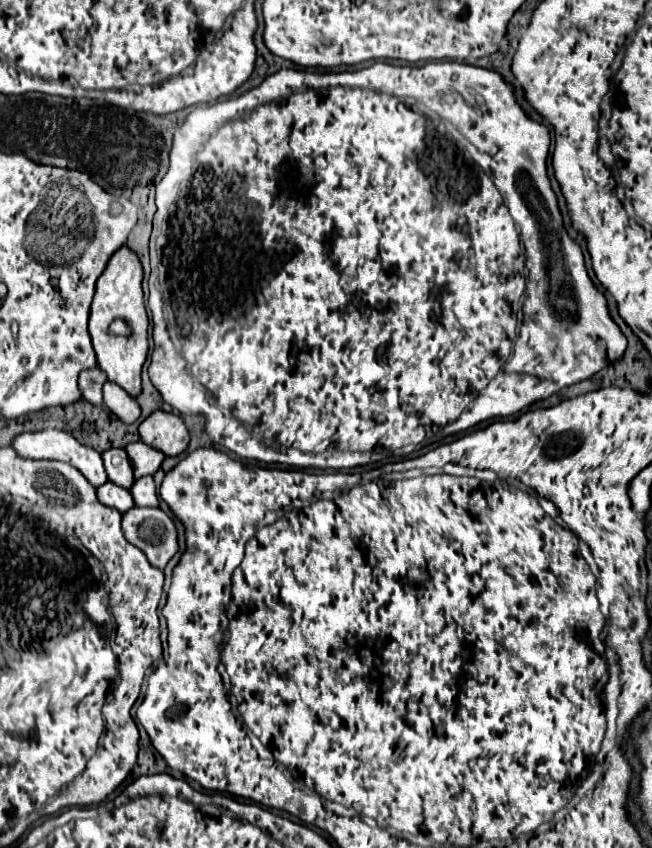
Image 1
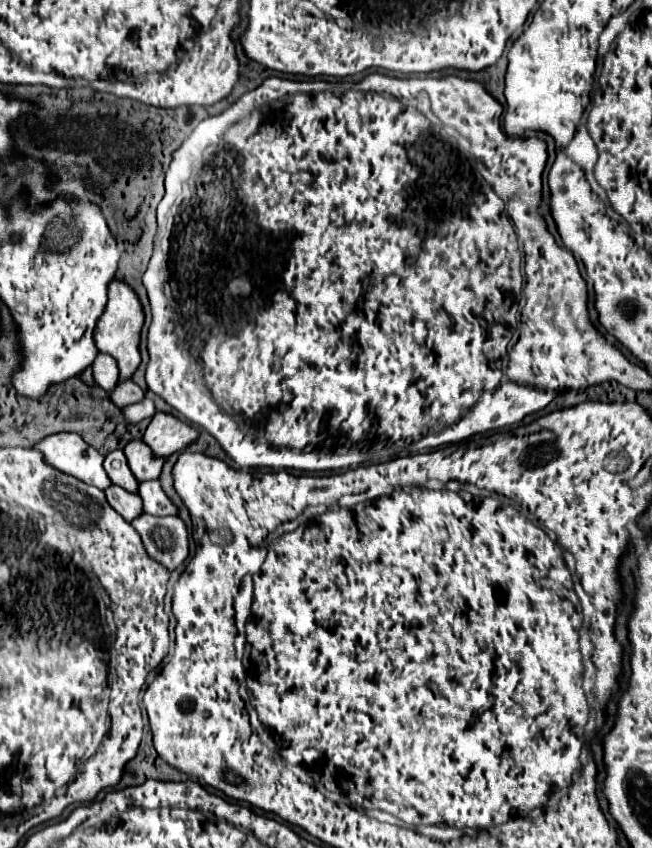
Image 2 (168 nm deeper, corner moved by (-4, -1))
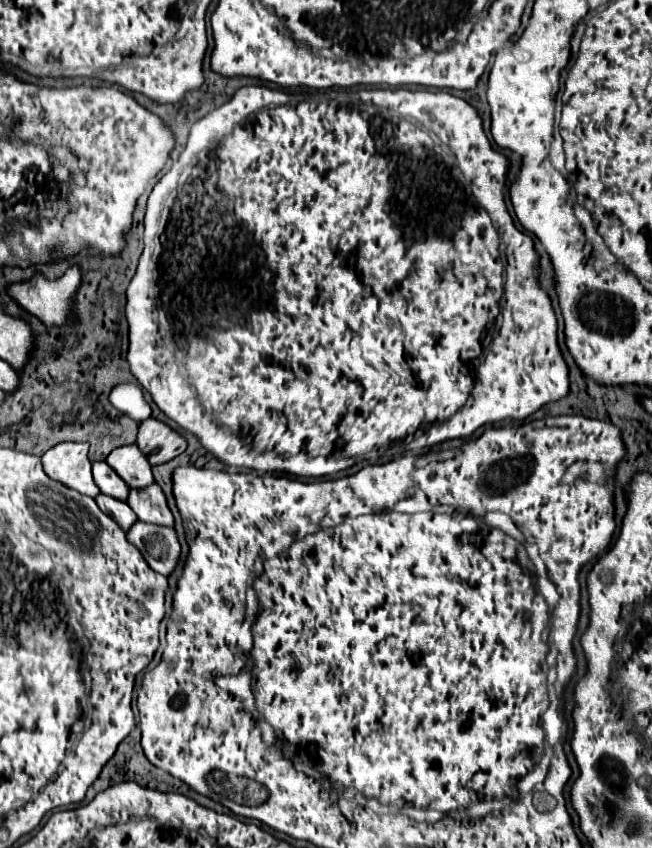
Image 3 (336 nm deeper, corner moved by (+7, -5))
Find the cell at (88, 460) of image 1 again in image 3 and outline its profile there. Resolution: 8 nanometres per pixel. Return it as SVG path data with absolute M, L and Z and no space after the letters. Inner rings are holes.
M58 443L42 455L44 471L62 485L96 497L100 489L92 479L92 463L88 459L88 443Z

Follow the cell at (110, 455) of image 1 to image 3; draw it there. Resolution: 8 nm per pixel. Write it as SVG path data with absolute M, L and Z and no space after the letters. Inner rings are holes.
M96 461L92 465L92 475L102 493L106 493L110 497L118 497L120 501L126 501L128 485L124 485L124 481L120 481L116 471L112 471L106 461Z

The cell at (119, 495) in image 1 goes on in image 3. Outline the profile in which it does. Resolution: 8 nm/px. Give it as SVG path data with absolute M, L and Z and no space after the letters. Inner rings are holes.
M100 493L100 495L96 495L96 503L98 503L100 511L106 513L108 517L112 517L124 531L128 531L138 521L136 513L128 507L126 501L120 501L120 499L114 499L114 497Z

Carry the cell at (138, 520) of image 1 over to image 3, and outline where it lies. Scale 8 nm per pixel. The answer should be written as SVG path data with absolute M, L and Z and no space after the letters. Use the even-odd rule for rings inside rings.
M136 521L128 531L128 541L138 547L146 563L160 575L170 575L180 557L180 543L172 527Z

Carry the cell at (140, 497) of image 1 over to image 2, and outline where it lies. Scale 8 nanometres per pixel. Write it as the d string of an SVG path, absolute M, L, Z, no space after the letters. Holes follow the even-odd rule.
M159 481L139 483L139 497L143 499L143 511L151 515L177 515L177 507L165 495Z

